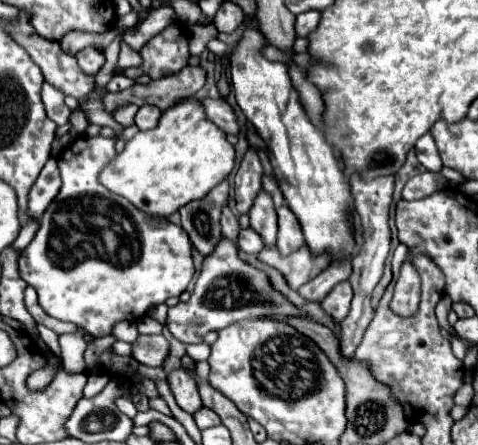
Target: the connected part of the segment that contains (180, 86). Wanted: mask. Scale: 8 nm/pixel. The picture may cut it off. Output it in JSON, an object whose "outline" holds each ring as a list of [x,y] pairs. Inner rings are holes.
{"outline":[[[184,67],[178,75],[168,75],[158,81],[150,81],[148,85],[134,83],[132,87],[120,93],[106,93],[104,107],[108,113],[116,111],[116,105],[154,105],[162,111],[170,109],[178,101],[190,99],[196,91],[202,89],[206,75],[200,67]]]}

